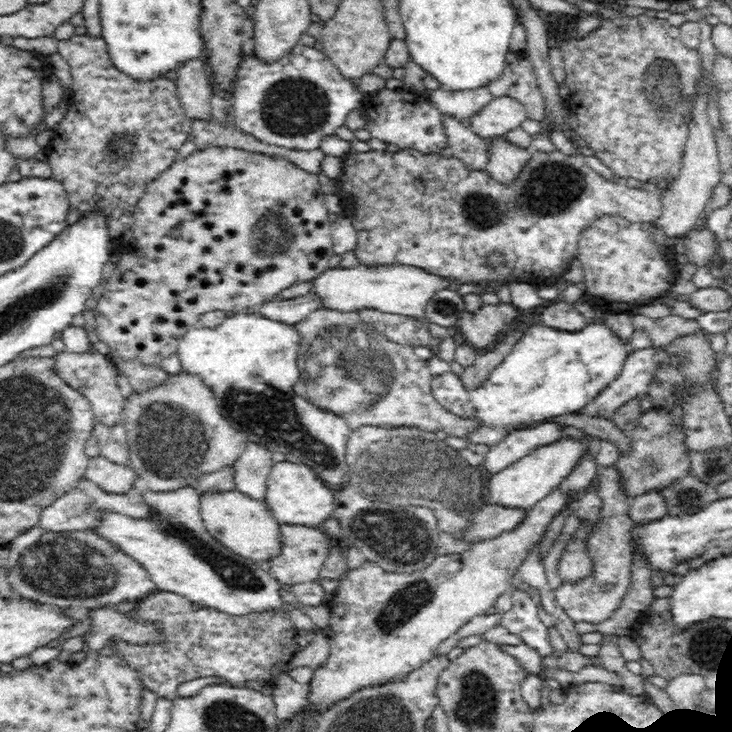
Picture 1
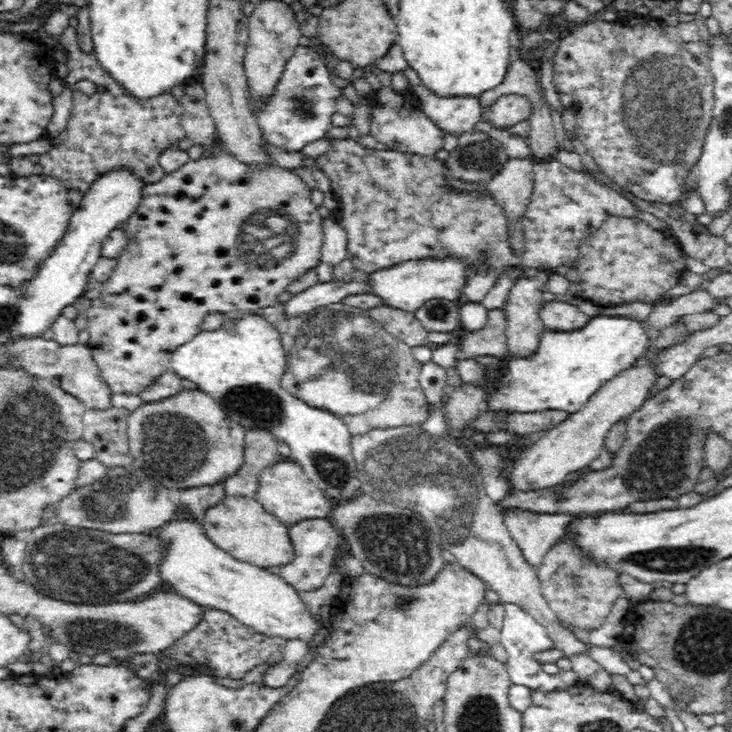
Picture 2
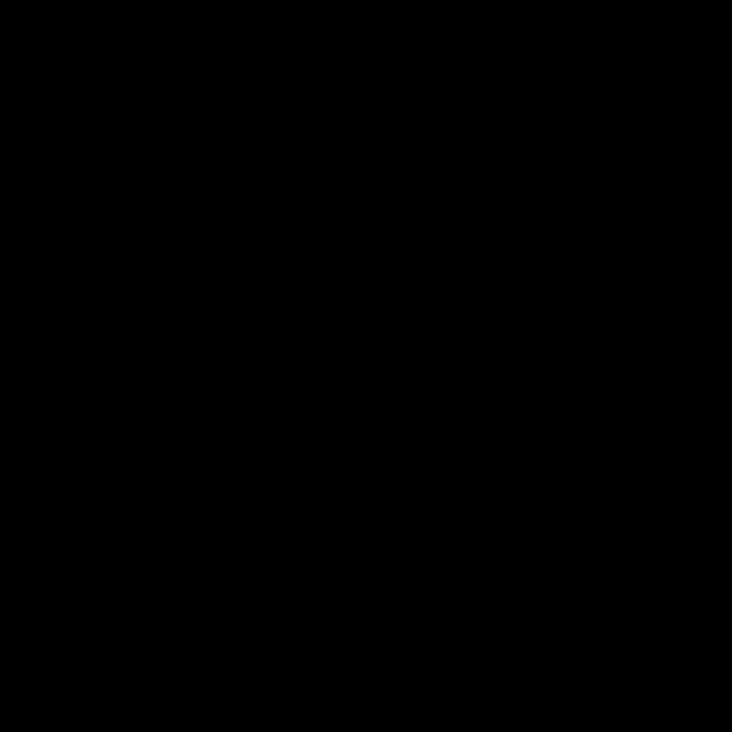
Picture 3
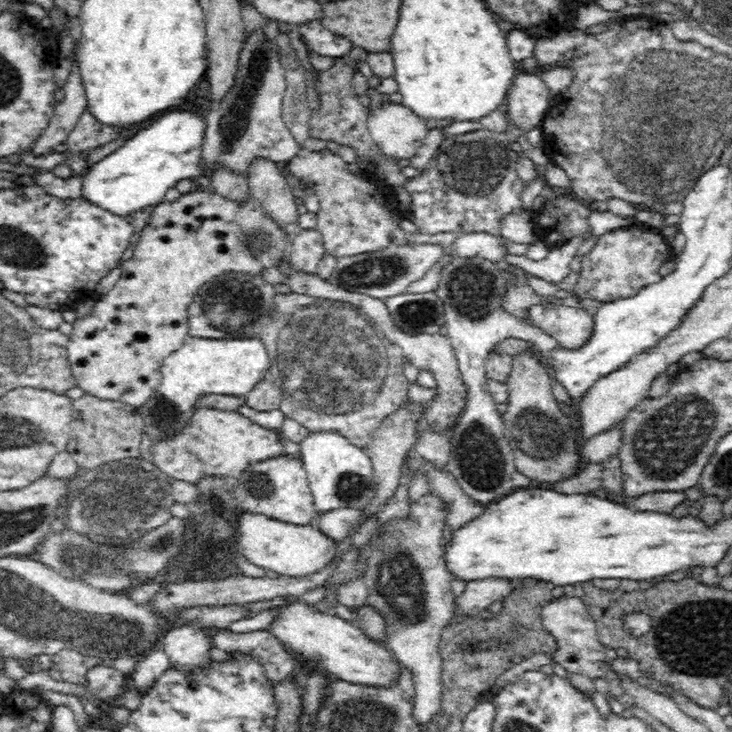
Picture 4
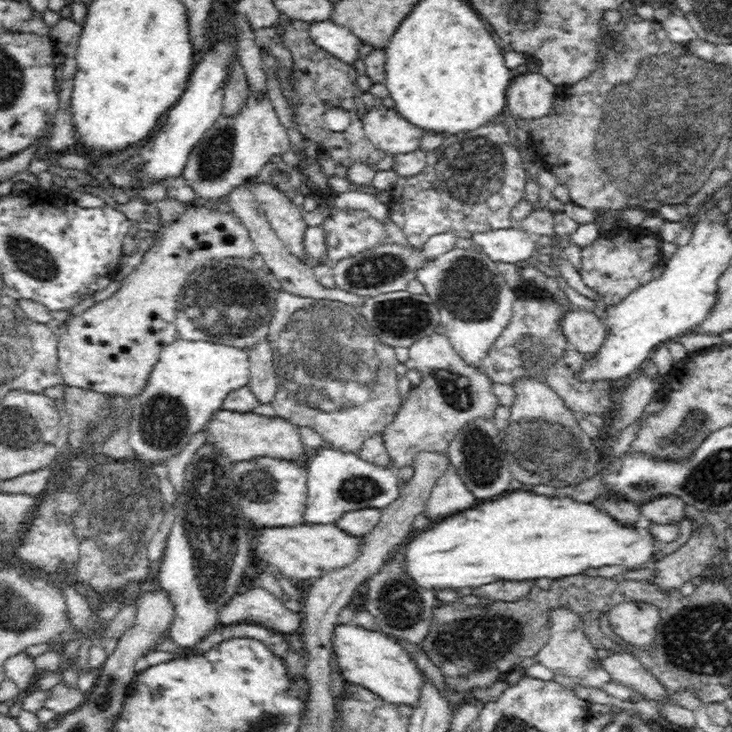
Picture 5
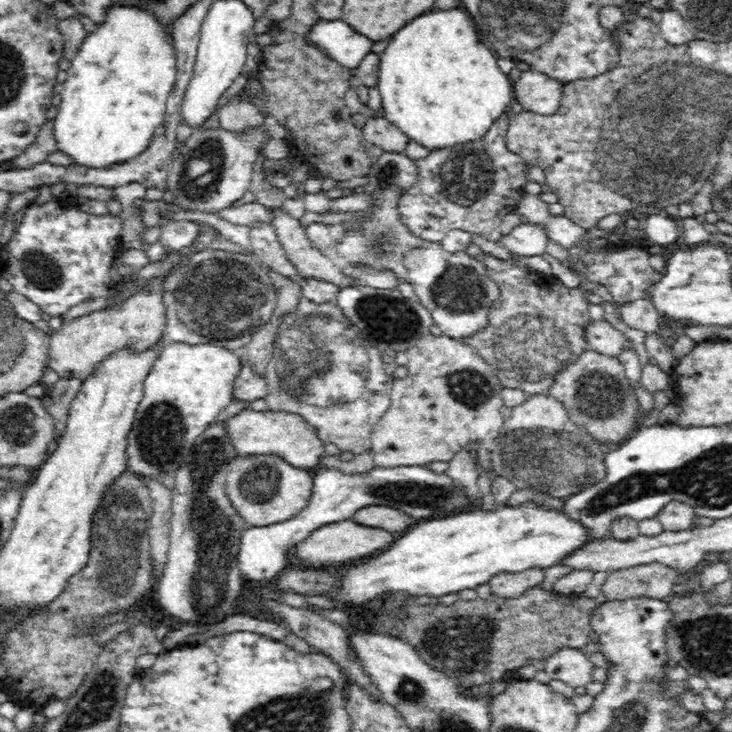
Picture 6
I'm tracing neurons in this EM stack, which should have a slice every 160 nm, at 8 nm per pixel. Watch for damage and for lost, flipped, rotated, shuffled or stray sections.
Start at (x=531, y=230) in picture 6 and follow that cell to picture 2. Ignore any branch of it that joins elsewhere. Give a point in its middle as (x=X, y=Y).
(x=411, y=285)

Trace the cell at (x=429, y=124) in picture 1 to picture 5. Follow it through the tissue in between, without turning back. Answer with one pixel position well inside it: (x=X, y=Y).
(x=385, y=127)

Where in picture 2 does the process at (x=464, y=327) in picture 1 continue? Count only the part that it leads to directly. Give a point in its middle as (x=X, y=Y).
(x=491, y=340)

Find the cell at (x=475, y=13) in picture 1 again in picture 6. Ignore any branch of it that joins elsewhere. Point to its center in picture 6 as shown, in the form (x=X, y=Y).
(x=436, y=81)

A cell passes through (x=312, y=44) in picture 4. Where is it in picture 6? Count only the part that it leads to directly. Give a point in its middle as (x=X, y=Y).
(x=347, y=48)

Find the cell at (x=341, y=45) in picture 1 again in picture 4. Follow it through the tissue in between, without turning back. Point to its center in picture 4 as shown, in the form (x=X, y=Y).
(x=367, y=20)

